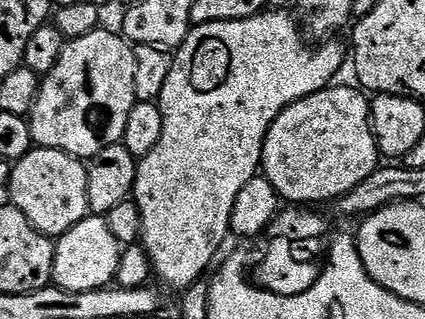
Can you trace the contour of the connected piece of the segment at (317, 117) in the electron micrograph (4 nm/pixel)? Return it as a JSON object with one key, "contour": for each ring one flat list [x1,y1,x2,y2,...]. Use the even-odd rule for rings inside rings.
{"contour":[[329,85,290,105,270,125,264,142,262,173,281,200,292,205,320,205,345,195,374,173,382,156,372,132,370,99,363,90]]}

